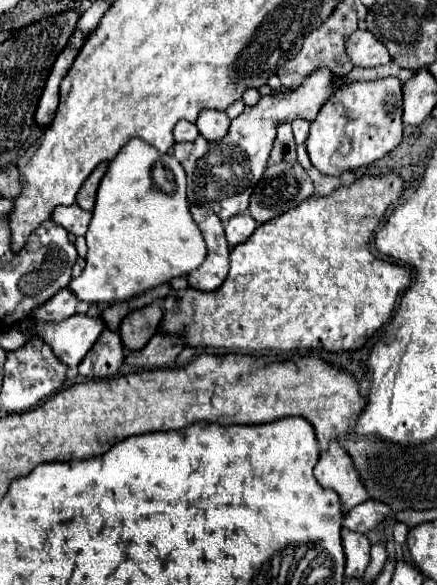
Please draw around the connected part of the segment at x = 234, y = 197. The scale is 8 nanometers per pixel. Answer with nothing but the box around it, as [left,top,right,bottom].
[169,70,339,224]

